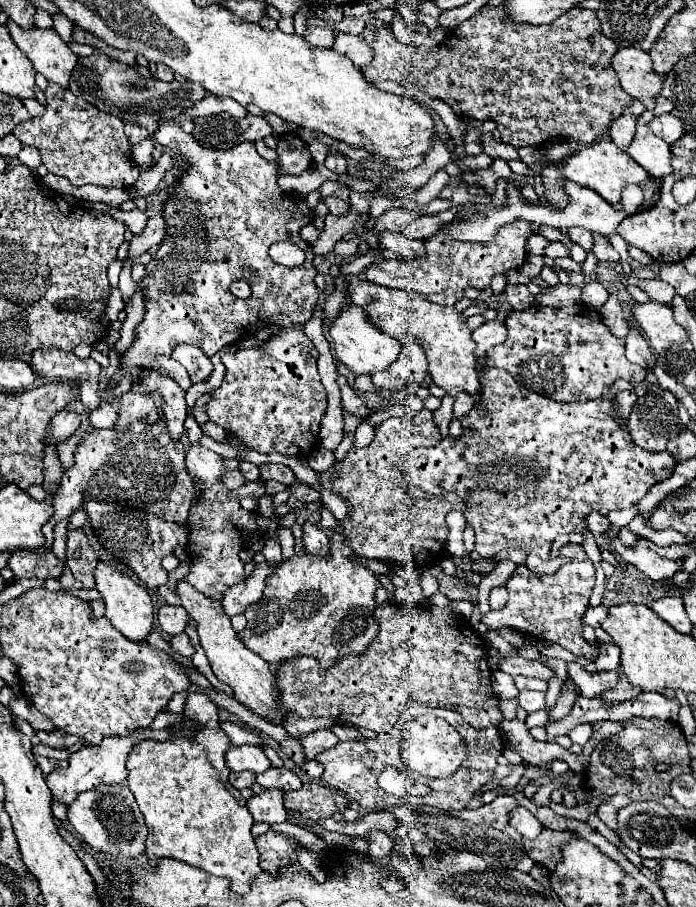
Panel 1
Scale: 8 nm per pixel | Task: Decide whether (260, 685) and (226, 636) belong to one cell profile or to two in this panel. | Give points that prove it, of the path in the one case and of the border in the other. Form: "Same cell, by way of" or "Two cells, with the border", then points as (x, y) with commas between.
Same cell, by way of (243, 668)

